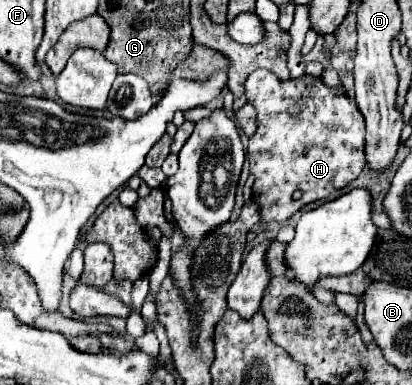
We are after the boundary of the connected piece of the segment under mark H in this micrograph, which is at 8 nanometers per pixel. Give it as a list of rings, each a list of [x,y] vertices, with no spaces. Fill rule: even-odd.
[[[256,69],[254,73],[250,73],[250,77],[246,79],[244,83],[246,87],[246,97],[248,97],[248,103],[256,107],[256,123],[258,123],[258,129],[256,133],[250,137],[248,141],[248,161],[250,161],[250,173],[256,177],[254,181],[254,187],[252,187],[252,199],[260,205],[260,223],[270,223],[270,221],[286,221],[288,217],[292,217],[298,209],[302,209],[304,205],[312,203],[312,201],[318,201],[318,199],[324,199],[328,197],[332,191],[338,191],[342,187],[346,187],[348,183],[352,183],[364,169],[366,165],[366,157],[364,157],[364,117],[360,117],[360,111],[356,107],[356,103],[352,103],[344,91],[336,91],[336,89],[328,89],[322,85],[322,81],[318,77],[310,77],[310,75],[304,75],[304,77],[298,77],[298,79],[288,79],[288,81],[280,81],[274,77],[274,73],[266,71],[266,69]],[[296,189],[302,189],[304,195],[302,195],[302,201],[296,201],[292,199],[292,193]]]

